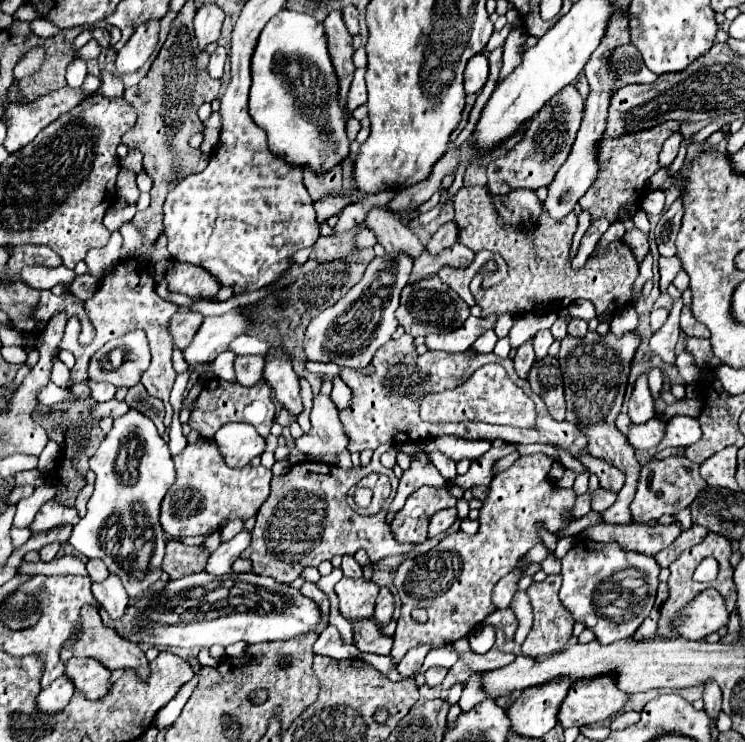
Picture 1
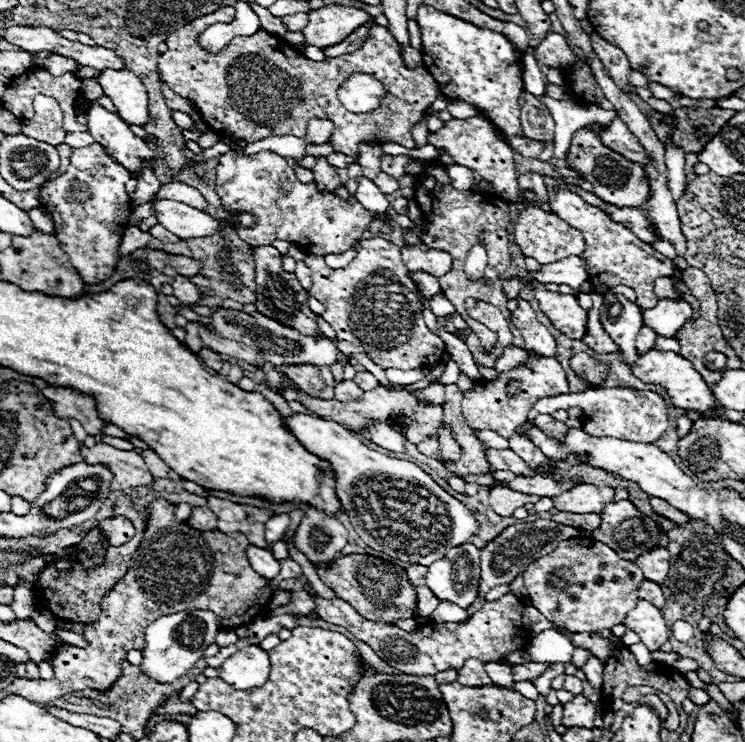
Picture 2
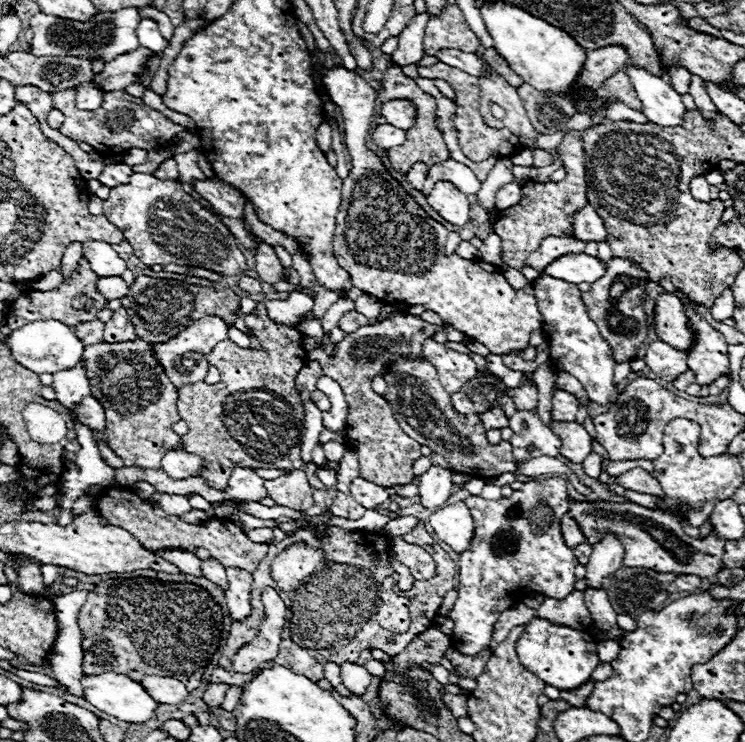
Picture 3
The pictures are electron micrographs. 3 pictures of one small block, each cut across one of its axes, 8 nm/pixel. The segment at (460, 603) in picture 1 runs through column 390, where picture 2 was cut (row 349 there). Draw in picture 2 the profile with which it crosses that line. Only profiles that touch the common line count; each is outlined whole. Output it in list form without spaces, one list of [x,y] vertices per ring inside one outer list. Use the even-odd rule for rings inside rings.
[[[652,348],[652,352],[638,354],[638,360],[632,364],[632,372],[642,382],[662,384],[668,390],[668,396],[670,396],[672,404],[678,406],[678,408],[698,410],[698,412],[708,414],[716,406],[716,400],[714,400],[714,396],[710,392],[710,386],[702,380],[702,376],[692,368],[692,364],[688,360],[684,360],[682,356],[678,356],[674,352],[662,352],[662,350]]]

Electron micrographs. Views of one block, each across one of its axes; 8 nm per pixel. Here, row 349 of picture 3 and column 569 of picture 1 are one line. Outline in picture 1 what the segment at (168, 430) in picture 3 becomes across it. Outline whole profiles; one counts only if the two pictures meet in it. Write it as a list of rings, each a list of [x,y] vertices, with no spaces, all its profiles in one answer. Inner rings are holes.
[[[574,84],[552,96],[552,100],[548,100],[548,104],[544,104],[544,108],[532,118],[526,136],[506,156],[488,164],[488,190],[492,194],[508,194],[516,188],[536,190],[540,186],[548,186],[570,154],[582,122],[582,108],[584,100]]]

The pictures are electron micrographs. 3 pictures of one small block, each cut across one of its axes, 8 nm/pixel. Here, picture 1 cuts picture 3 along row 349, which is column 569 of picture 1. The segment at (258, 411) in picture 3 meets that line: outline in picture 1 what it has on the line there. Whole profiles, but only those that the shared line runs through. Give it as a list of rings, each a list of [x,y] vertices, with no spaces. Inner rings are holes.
[[[464,186],[464,188],[460,188],[458,194],[456,194],[456,200],[454,200],[454,208],[456,208],[454,222],[458,224],[458,238],[468,248],[472,248],[474,252],[480,252],[484,248],[492,250],[492,252],[500,252],[504,256],[506,264],[508,264],[508,278],[504,282],[488,288],[486,292],[480,290],[480,288],[478,288],[478,294],[474,292],[476,304],[482,308],[482,316],[488,316],[492,312],[496,312],[496,314],[524,314],[524,312],[532,312],[534,308],[538,308],[538,310],[556,310],[556,308],[566,308],[574,300],[586,298],[586,300],[594,302],[594,306],[596,306],[596,318],[602,322],[604,318],[614,316],[620,308],[628,306],[634,300],[634,282],[638,278],[640,264],[636,264],[636,258],[632,256],[632,250],[624,242],[620,242],[620,240],[612,242],[608,254],[604,254],[604,256],[592,254],[588,258],[586,266],[580,268],[580,270],[574,270],[570,266],[568,252],[570,252],[572,234],[574,234],[574,230],[577,230],[578,225],[577,217],[574,216],[573,211],[568,218],[564,218],[564,222],[562,220],[552,220],[544,212],[542,218],[540,218],[536,236],[530,238],[524,230],[514,230],[514,228],[506,226],[500,220],[498,212],[492,206],[492,200],[488,196],[488,188],[486,186]]]

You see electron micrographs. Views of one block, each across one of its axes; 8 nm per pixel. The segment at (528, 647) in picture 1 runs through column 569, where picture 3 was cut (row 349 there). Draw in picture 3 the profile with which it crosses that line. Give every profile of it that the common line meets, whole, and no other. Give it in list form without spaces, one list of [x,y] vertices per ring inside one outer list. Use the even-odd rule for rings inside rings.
[[[612,258],[608,272],[592,284],[592,292],[582,292],[584,306],[588,306],[588,316],[598,326],[604,340],[608,340],[614,352],[614,360],[618,364],[630,362],[638,356],[640,346],[644,344],[652,328],[652,322],[644,308],[648,282],[650,282],[648,274],[638,264],[632,264],[630,260],[624,260],[624,258]]]

